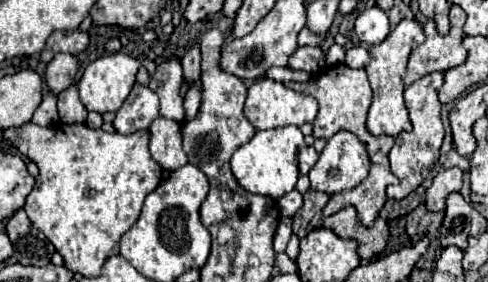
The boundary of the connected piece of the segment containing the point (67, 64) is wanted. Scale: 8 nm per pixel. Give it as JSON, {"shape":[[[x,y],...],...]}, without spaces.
{"shape":[[[57,54],[49,64],[47,64],[47,72],[45,72],[45,82],[51,94],[61,94],[63,90],[67,90],[77,74],[79,62],[75,56],[71,54]]]}

